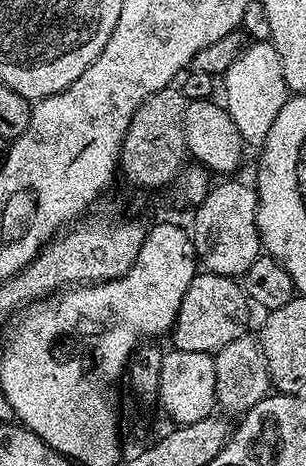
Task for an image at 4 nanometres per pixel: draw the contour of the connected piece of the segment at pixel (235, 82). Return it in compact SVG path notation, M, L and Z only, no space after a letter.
M269 41L248 44L223 74L223 80L226 97L223 103L237 129L241 131L244 144L261 147L289 96L280 56Z

